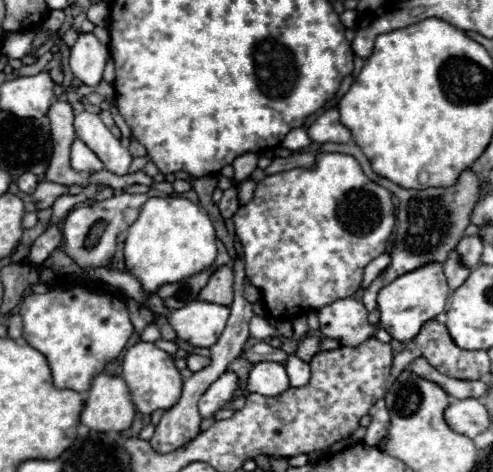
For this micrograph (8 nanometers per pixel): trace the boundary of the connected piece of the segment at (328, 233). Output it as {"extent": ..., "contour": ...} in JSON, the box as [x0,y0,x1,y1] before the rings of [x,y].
{"extent":[232,152,394,320],"contour":[[[320,152],[316,156],[316,162],[314,162],[312,168],[292,168],[288,172],[278,172],[278,174],[266,176],[262,182],[258,182],[254,198],[246,206],[240,206],[240,210],[234,214],[232,222],[234,222],[234,228],[236,228],[238,242],[242,246],[242,252],[244,252],[246,278],[262,292],[264,304],[266,304],[272,318],[276,318],[276,320],[292,320],[292,318],[296,318],[296,316],[300,316],[300,314],[304,314],[308,310],[322,308],[322,306],[328,306],[328,304],[332,304],[336,300],[348,298],[360,288],[362,270],[366,268],[366,264],[386,252],[388,236],[390,236],[390,232],[394,228],[394,204],[392,204],[392,194],[386,188],[374,184],[370,178],[366,178],[366,174],[362,172],[362,166],[358,164],[358,160],[354,156],[340,154],[340,152]]]}

